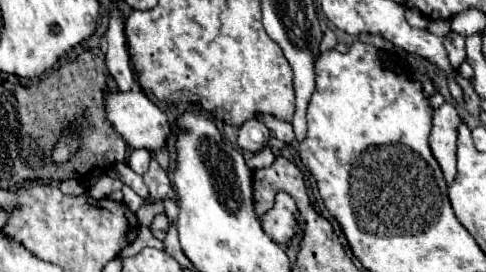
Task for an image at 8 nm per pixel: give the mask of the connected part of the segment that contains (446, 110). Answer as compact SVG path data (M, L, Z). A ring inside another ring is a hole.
M443 104L433 112L433 130L429 136L429 146L433 156L437 158L447 184L451 184L457 176L455 168L455 140L457 140L457 126L459 126L459 112L453 104Z

